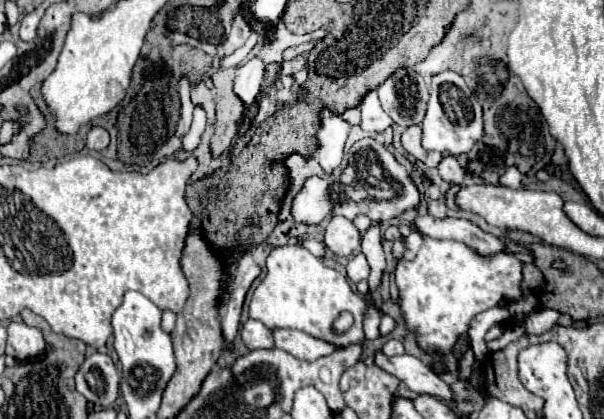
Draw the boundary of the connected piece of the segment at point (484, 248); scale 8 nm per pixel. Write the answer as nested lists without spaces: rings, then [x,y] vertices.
[[[419,215],[415,217],[415,227],[433,239],[453,239],[459,241],[463,245],[467,245],[469,249],[473,249],[477,255],[481,257],[495,257],[497,253],[507,251],[505,241],[501,241],[499,237],[495,237],[489,231],[483,231],[481,227],[477,227],[475,223],[471,223],[469,219],[459,219],[459,217],[445,217],[445,219],[437,219],[433,215]]]

